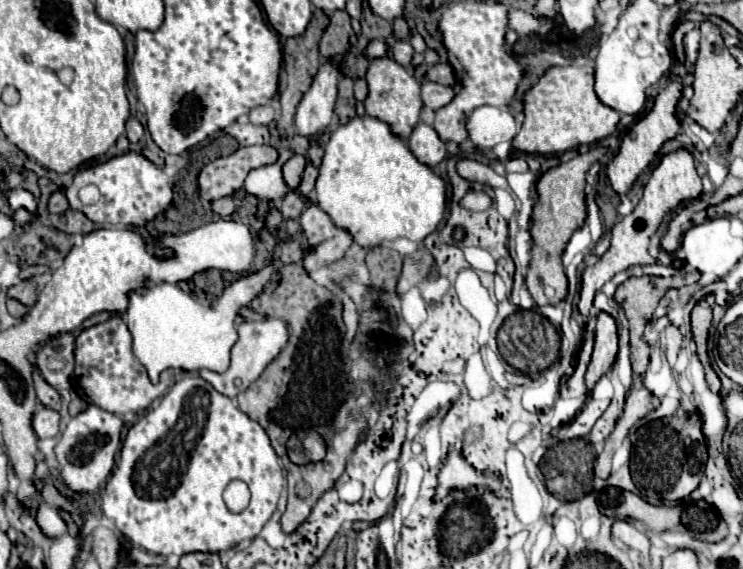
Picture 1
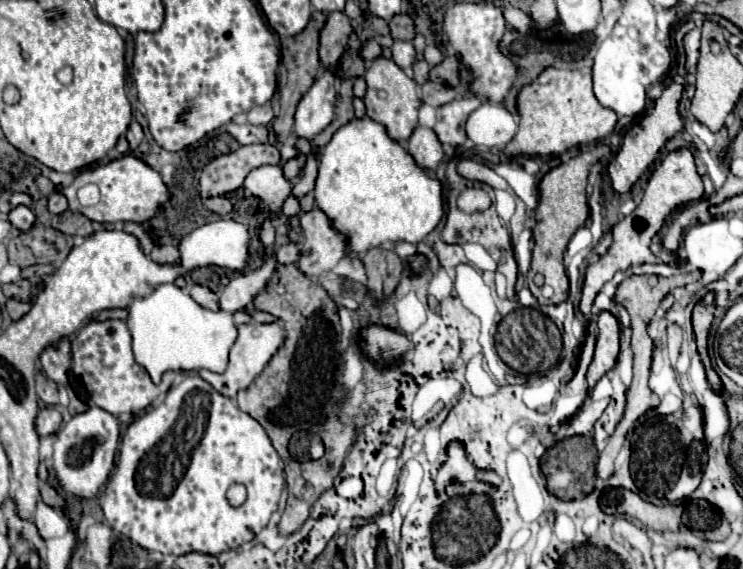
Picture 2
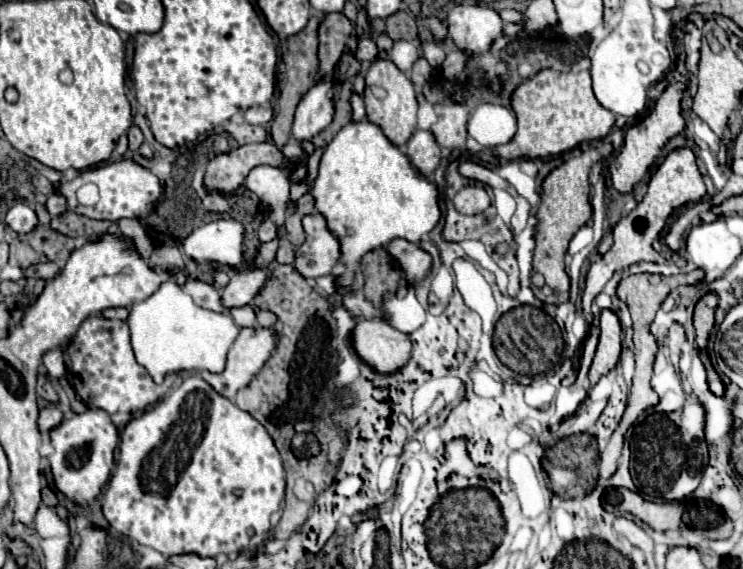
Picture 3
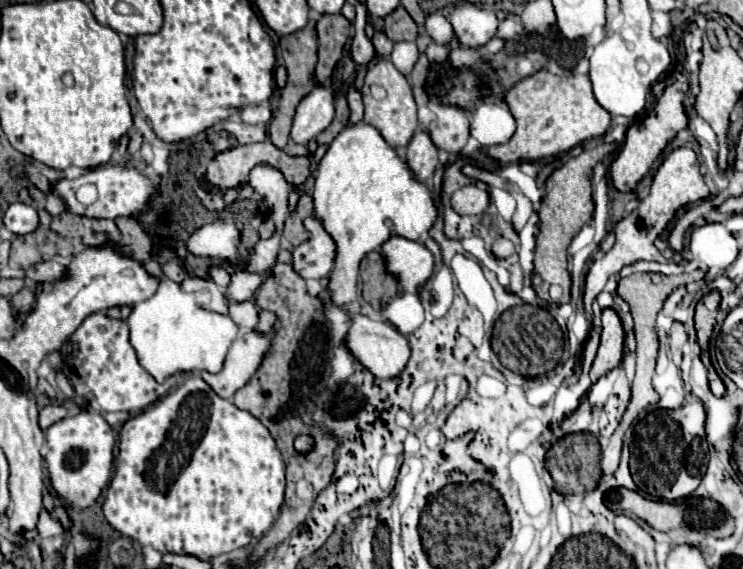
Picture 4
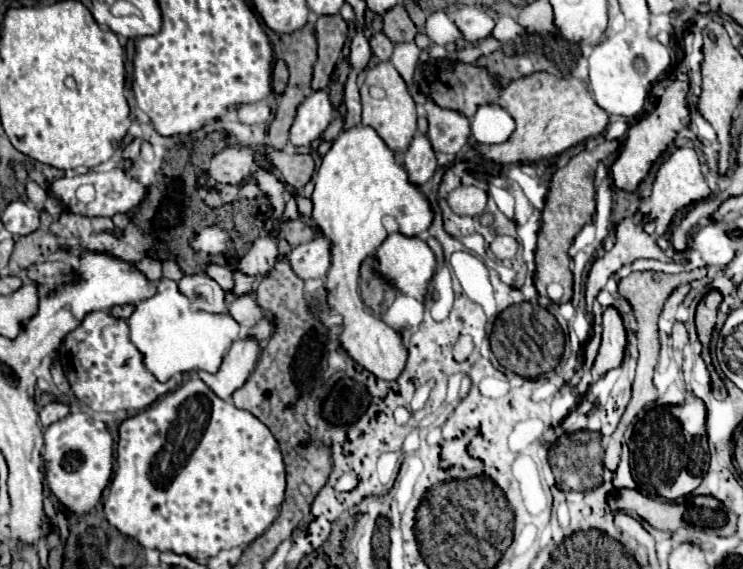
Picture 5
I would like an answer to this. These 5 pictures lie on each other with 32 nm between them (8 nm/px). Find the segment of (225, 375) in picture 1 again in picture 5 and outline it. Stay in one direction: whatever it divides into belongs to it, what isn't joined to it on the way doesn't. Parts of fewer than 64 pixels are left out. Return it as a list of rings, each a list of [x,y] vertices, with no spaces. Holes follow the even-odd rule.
[[[244,336],[232,342],[216,374],[198,372],[198,376],[216,396],[220,396],[222,400],[230,400],[234,390],[238,390],[248,380],[250,372],[258,362],[258,356],[260,344],[250,336]]]

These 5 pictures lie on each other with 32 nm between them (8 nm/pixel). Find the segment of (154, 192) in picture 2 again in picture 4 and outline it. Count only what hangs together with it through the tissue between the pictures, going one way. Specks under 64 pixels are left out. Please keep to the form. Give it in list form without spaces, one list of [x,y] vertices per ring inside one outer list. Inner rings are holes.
[[[112,166],[112,168],[104,168],[104,170],[100,170],[100,168],[88,170],[86,174],[78,176],[76,180],[66,180],[64,182],[64,178],[62,178],[62,180],[58,180],[54,184],[54,190],[52,192],[56,196],[60,196],[66,202],[66,208],[70,212],[74,212],[74,214],[88,216],[88,218],[110,218],[110,220],[114,220],[116,216],[136,216],[136,214],[144,212],[148,200],[156,192],[156,186],[154,186],[152,180],[146,180],[142,176],[142,172],[134,170],[132,166]],[[86,182],[92,182],[98,188],[98,200],[94,204],[90,204],[90,206],[80,204],[76,200],[76,196],[74,196],[76,194],[76,188],[80,188]]]

